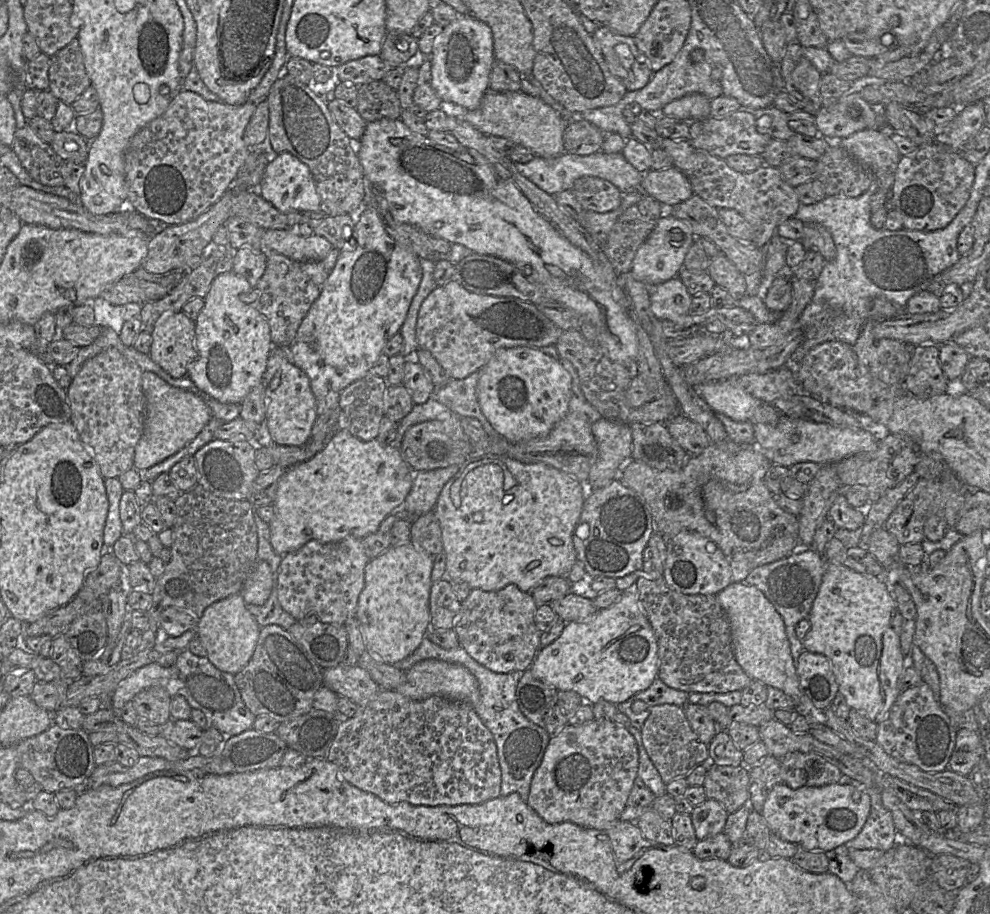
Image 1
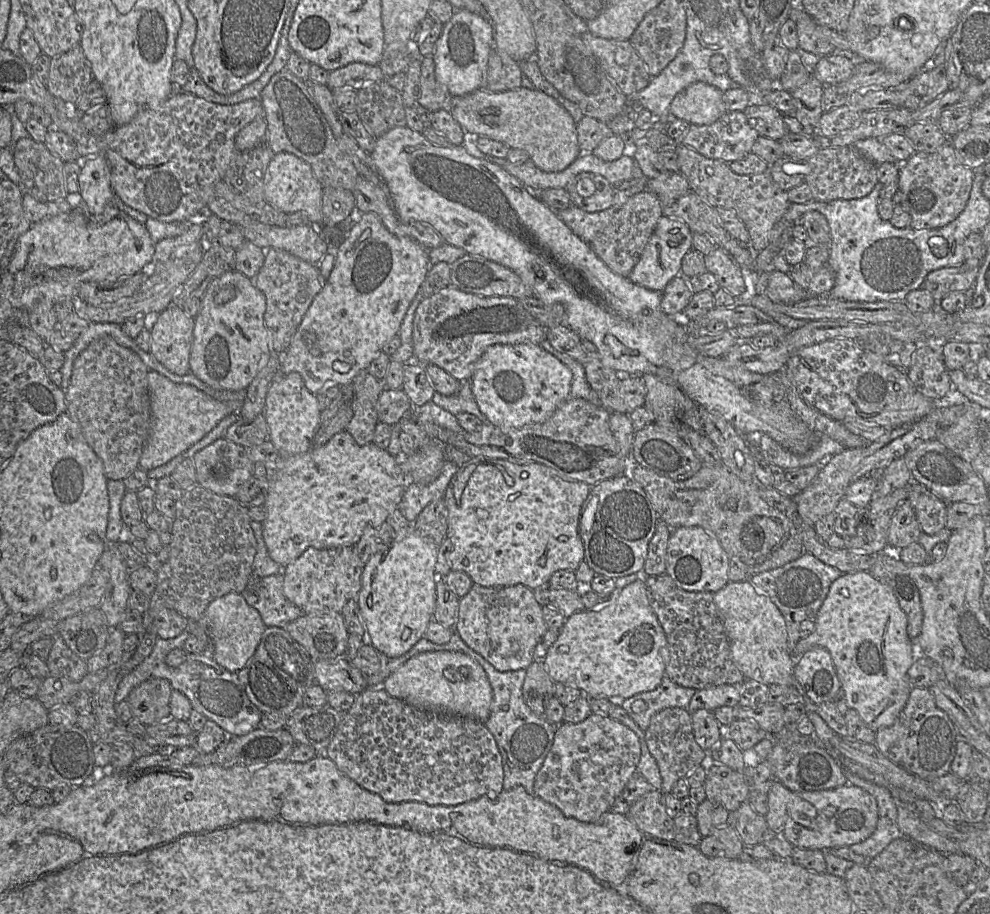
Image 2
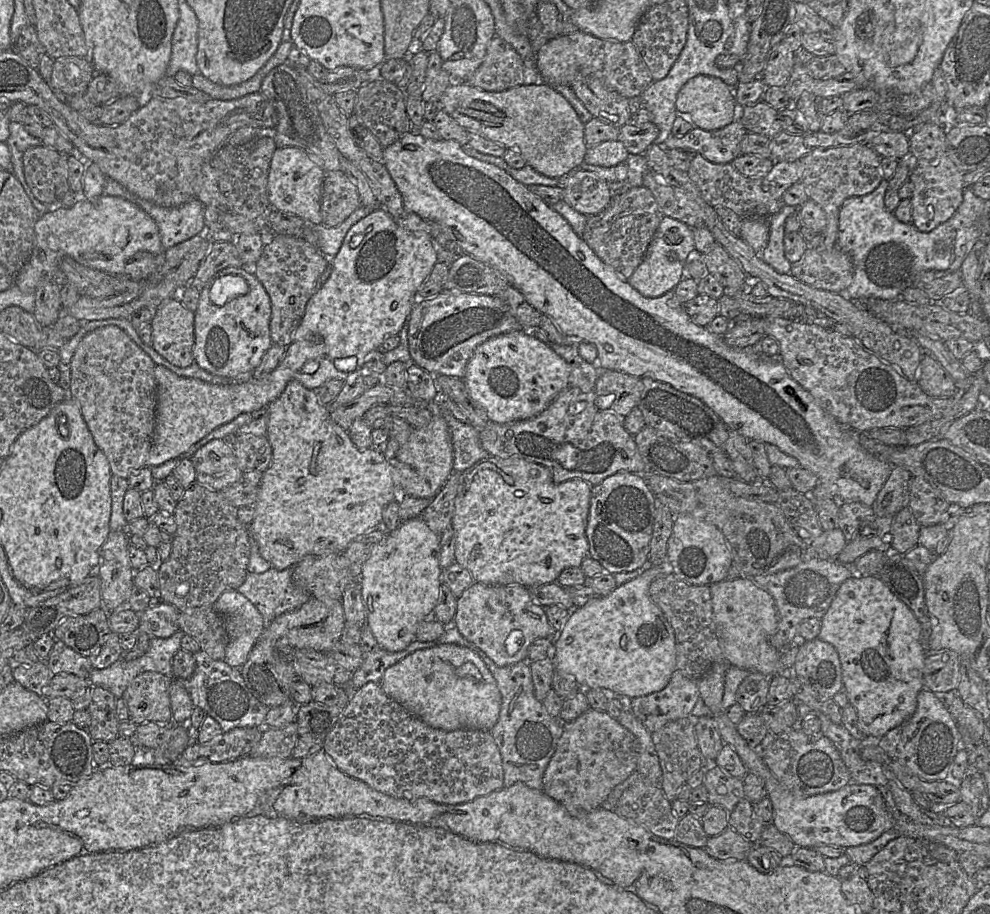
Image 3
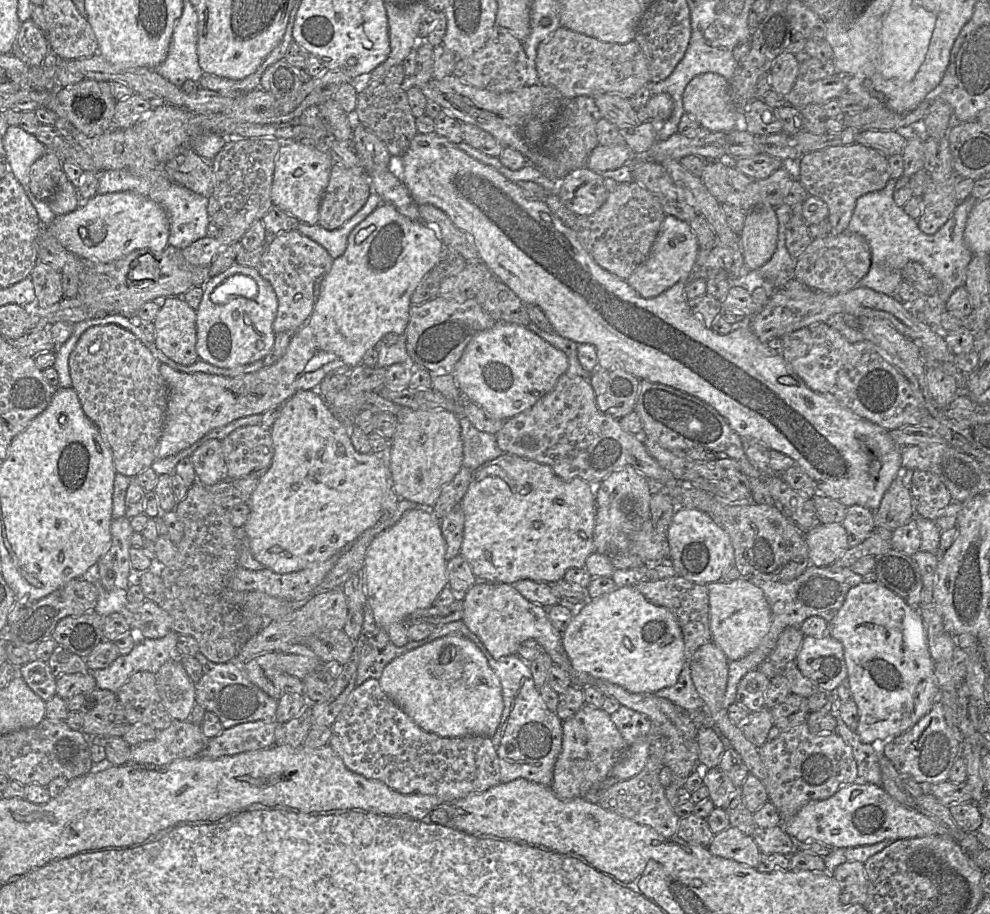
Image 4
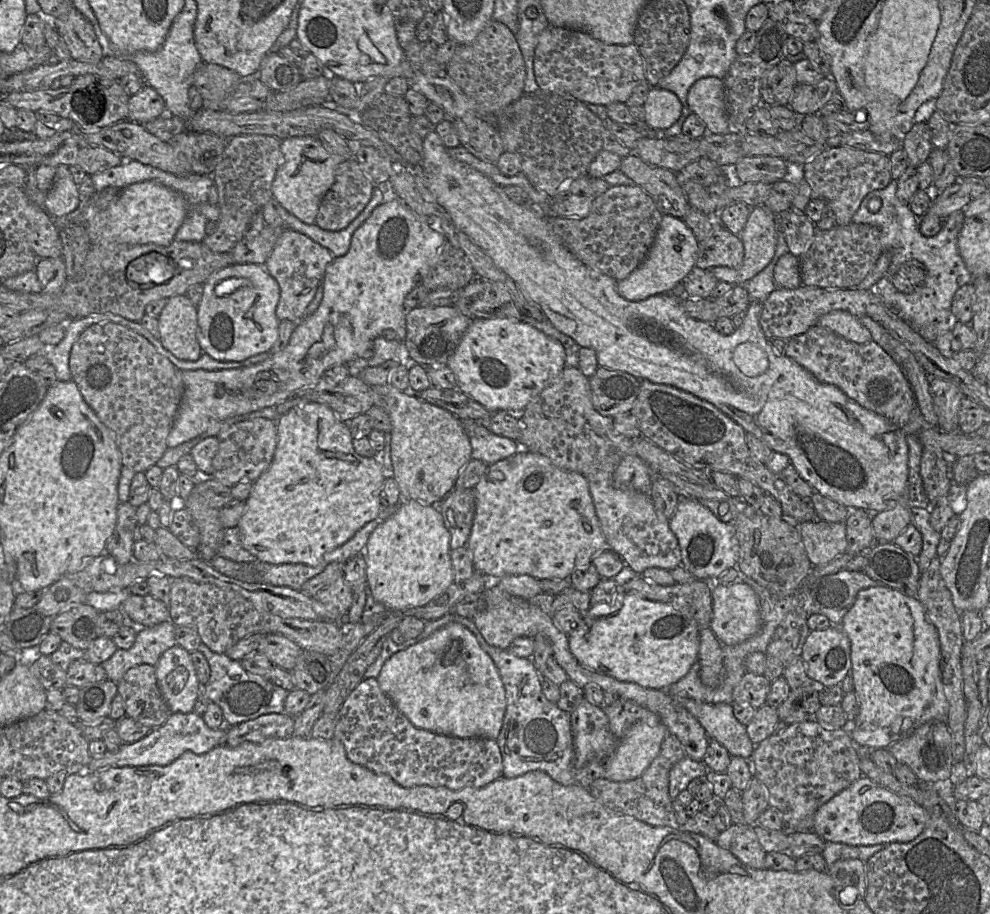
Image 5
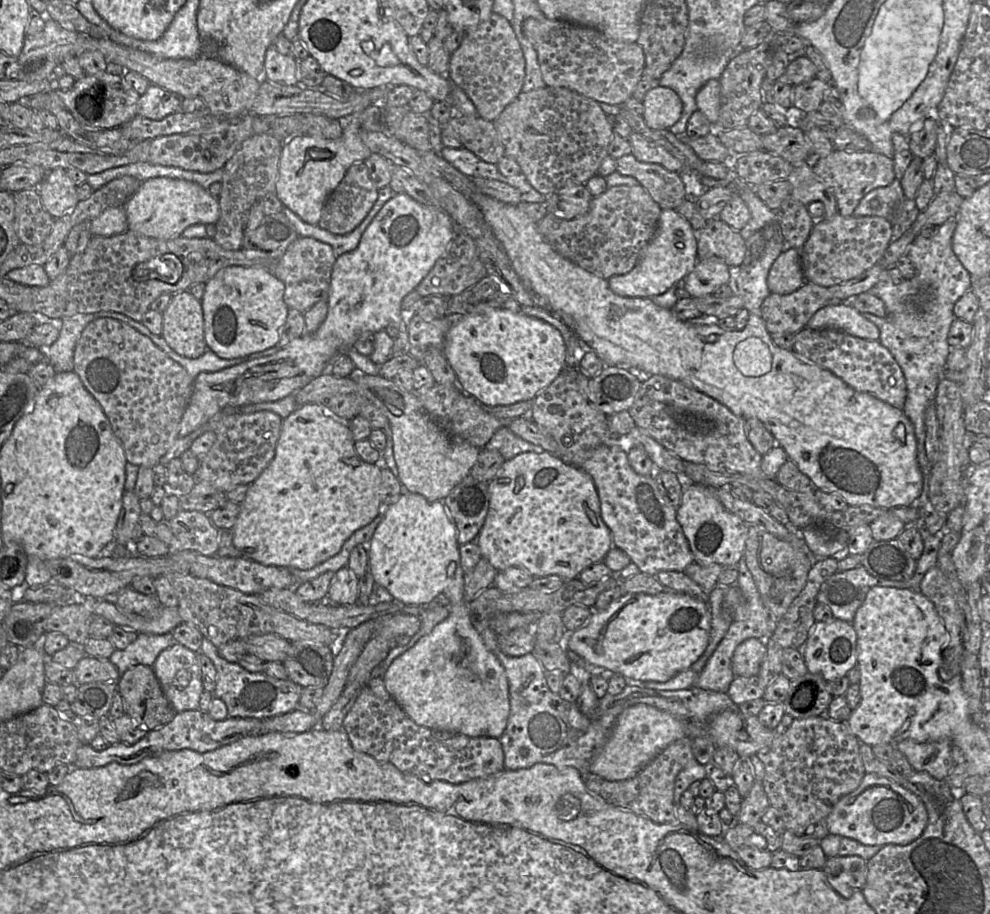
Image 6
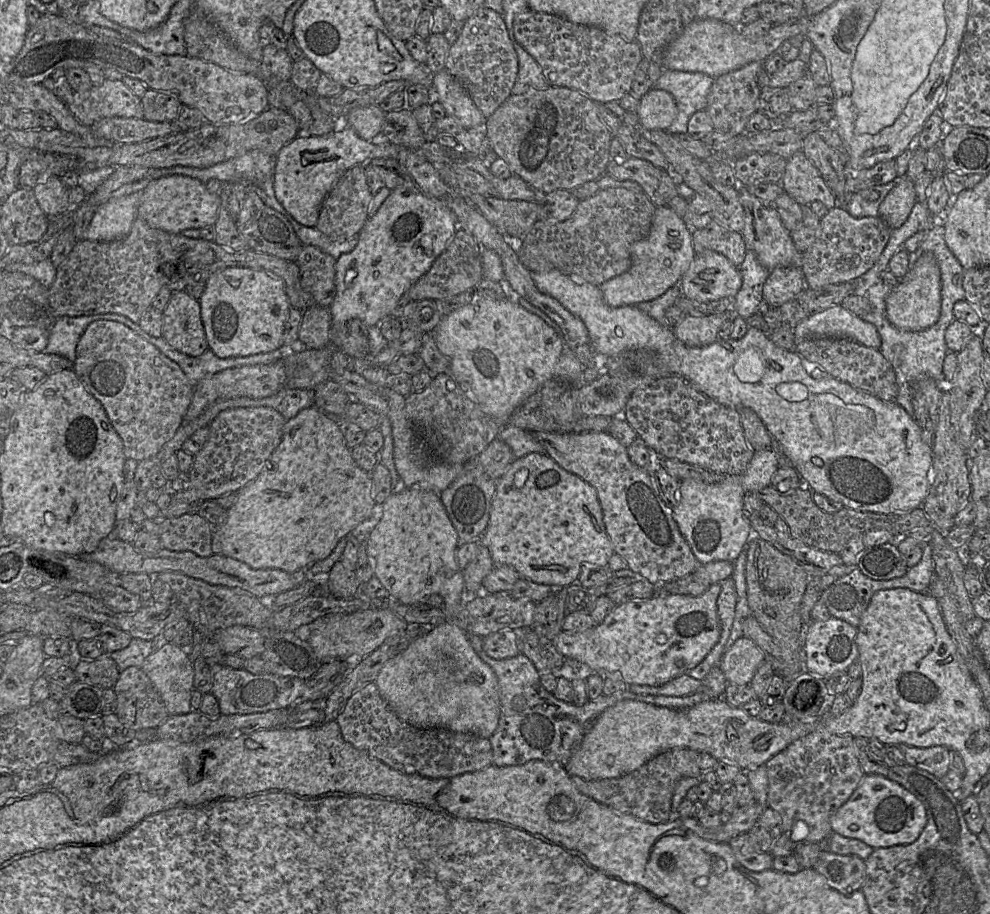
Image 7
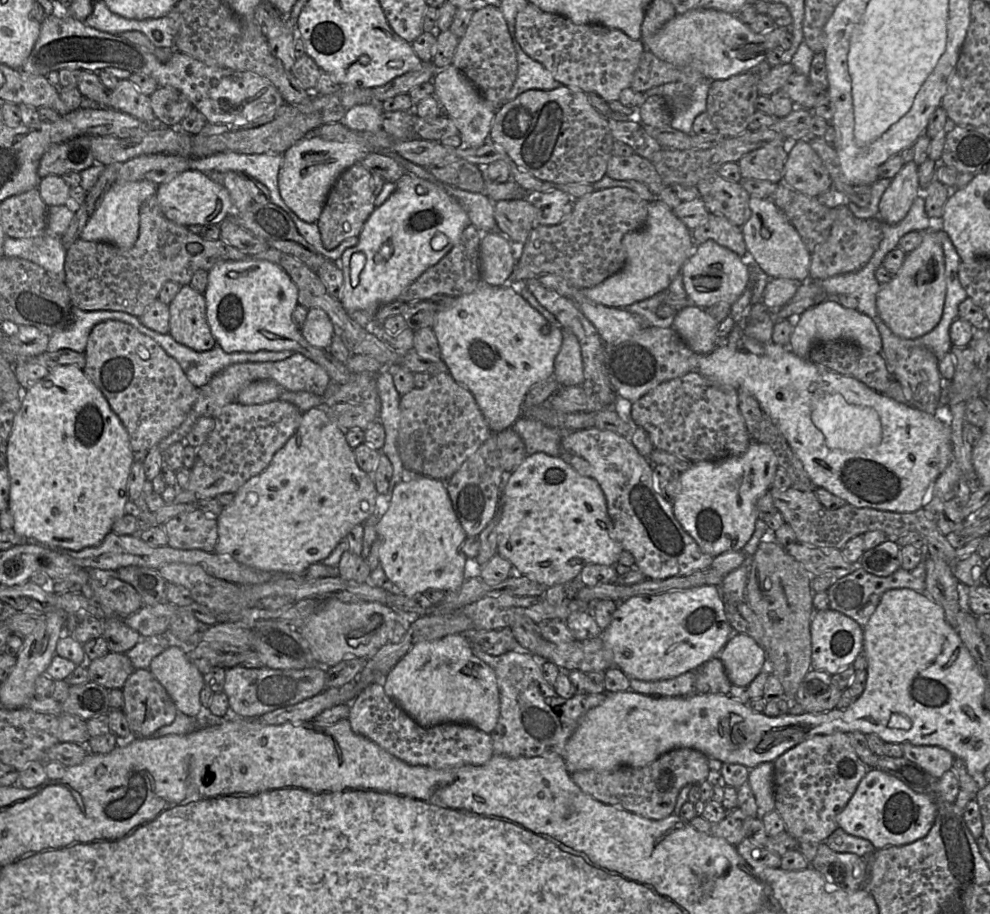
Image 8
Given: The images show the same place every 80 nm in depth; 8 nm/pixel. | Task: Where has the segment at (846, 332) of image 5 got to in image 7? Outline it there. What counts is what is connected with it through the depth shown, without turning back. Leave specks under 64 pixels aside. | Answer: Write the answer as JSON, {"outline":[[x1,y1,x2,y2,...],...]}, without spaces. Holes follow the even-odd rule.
{"outline":[[841,304,833,305,826,309,810,314,800,321,794,328,795,345,797,341,817,336,825,337,843,337,857,341,858,343,873,349,880,349,881,338,876,327,863,320,861,317,854,315]]}

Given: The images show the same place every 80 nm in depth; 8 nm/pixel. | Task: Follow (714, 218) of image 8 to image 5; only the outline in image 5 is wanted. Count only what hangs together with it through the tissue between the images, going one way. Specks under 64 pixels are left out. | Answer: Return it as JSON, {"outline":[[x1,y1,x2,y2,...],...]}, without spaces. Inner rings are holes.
{"outline":[[719,221,715,222,711,235,698,243,696,267,700,269,717,266,738,269,743,259,744,246,740,236,730,232]]}

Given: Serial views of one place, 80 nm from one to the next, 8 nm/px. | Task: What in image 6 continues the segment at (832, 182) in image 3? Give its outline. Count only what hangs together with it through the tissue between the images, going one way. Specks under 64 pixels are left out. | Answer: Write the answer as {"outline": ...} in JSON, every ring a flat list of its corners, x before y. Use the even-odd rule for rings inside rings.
{"outline":[[834,149,828,156,811,162,814,173,832,189,837,200,838,213,842,216,852,216,860,200,868,192,886,187,895,180,893,160,871,151,849,152]]}

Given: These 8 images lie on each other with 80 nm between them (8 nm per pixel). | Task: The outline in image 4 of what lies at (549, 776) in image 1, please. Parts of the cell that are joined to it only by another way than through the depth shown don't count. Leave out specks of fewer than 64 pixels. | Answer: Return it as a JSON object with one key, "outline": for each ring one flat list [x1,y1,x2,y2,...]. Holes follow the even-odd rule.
{"outline":[[585,704,573,717,562,724,561,752,553,769,550,789,561,800,589,798,590,789,607,779,613,767,623,757,628,746,603,709]]}

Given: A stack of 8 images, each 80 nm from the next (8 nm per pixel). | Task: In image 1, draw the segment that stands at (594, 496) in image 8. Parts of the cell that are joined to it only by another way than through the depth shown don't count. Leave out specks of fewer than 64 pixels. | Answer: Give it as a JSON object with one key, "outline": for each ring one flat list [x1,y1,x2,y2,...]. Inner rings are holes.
{"outline":[[502,455,472,458,443,487,434,512,439,520,448,580,497,591,508,584,530,592,543,579,566,576,577,562,573,530,588,494,584,483,545,463,524,464]]}

